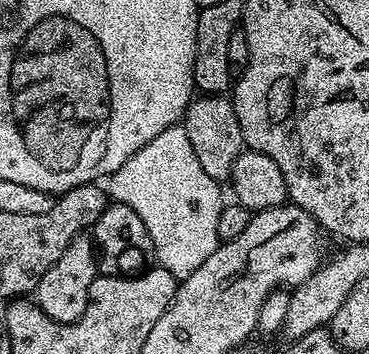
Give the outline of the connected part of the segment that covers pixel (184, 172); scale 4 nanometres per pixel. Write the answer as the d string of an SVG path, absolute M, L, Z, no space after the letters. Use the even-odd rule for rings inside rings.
M182 125L165 129L165 133L157 133L149 145L137 149L121 169L109 176L109 195L116 203L129 205L141 221L145 221L145 229L149 229L149 237L153 237L155 263L173 273L176 281L187 279L220 245L217 221L221 217L221 209L225 206L225 198L219 192L220 180L209 177L205 169L199 167L197 153L193 145L189 145L189 133L185 133Z

